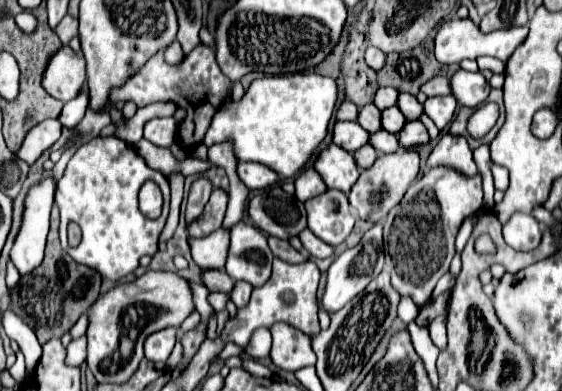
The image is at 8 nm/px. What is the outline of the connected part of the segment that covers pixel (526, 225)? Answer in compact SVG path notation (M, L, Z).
M514 214L508 224L504 224L504 240L516 250L534 250L542 242L542 226L530 214Z

